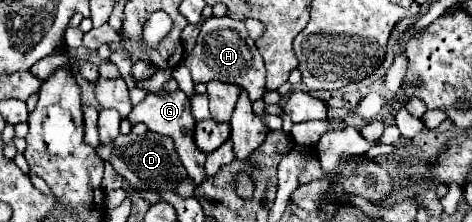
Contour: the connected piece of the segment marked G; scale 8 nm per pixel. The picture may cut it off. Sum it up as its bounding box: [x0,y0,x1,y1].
[128,89,206,185]

